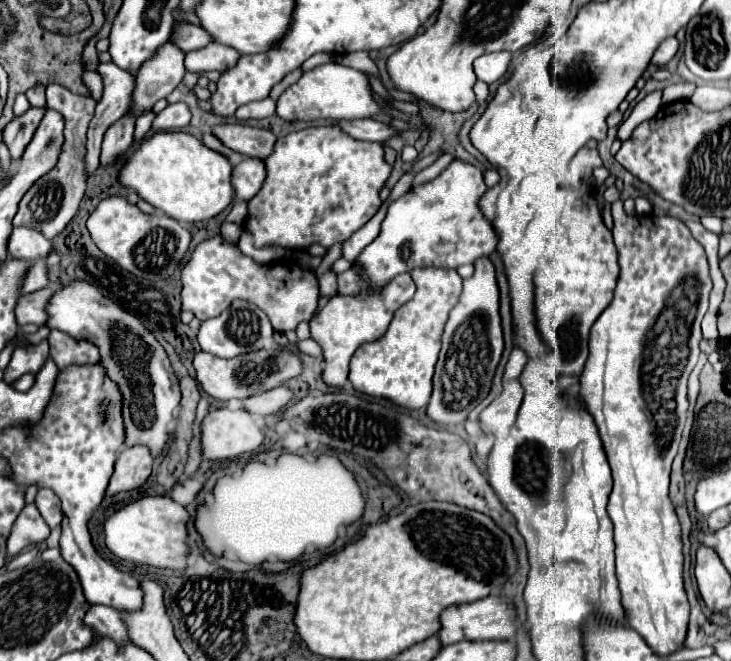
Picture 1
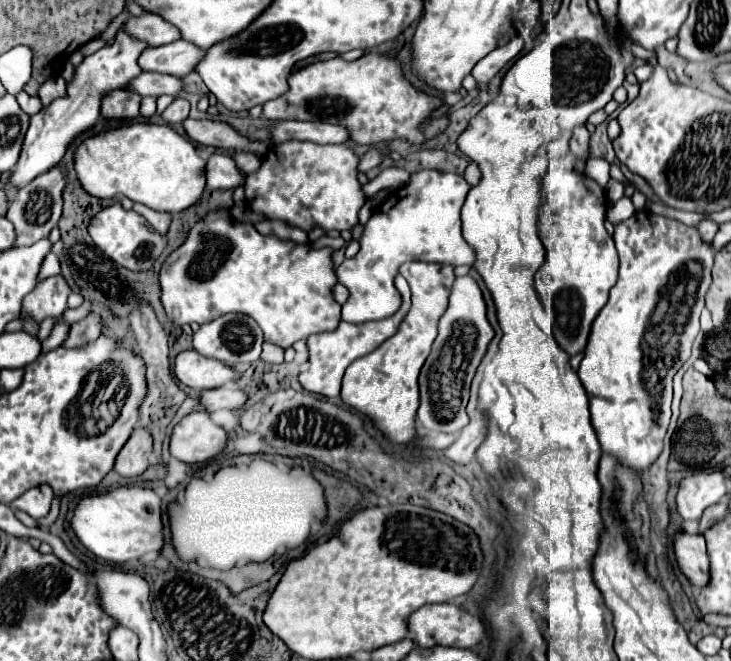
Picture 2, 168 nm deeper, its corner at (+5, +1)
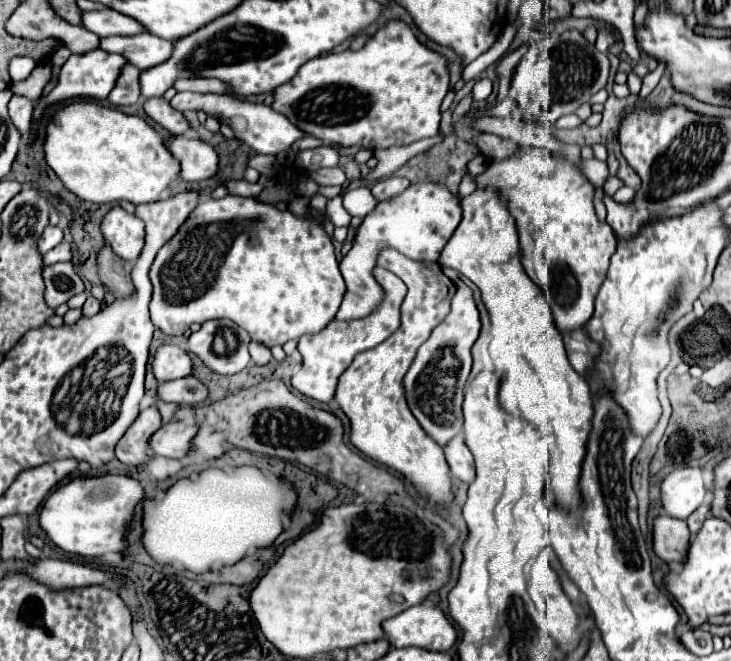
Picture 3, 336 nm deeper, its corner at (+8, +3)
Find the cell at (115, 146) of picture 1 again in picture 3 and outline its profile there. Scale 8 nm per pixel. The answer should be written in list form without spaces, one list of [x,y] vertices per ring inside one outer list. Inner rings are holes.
[[[127,63],[123,65],[119,79],[113,87],[113,91],[109,93],[109,103],[111,105],[133,105],[139,101],[139,69],[135,69],[135,65]]]

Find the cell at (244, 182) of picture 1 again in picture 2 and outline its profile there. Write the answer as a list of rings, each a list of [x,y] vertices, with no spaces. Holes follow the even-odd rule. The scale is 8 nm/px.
[[[212,155],[206,165],[206,177],[210,191],[226,191],[244,185],[244,173],[238,169],[230,155]]]

